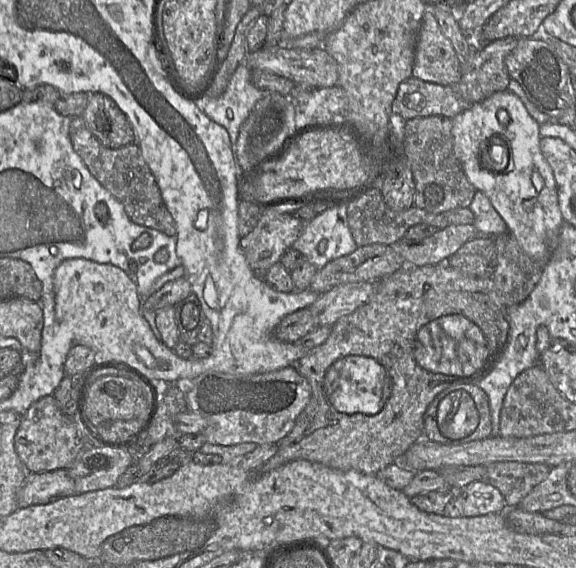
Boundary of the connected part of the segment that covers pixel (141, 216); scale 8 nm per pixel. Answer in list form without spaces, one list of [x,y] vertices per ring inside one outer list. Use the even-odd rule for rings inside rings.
[[[82,116],[72,117],[69,133],[73,149],[90,173],[123,204],[126,214],[134,223],[156,229],[169,236],[176,235],[174,219],[164,203],[153,173],[136,144],[120,148],[104,146],[88,130]]]

